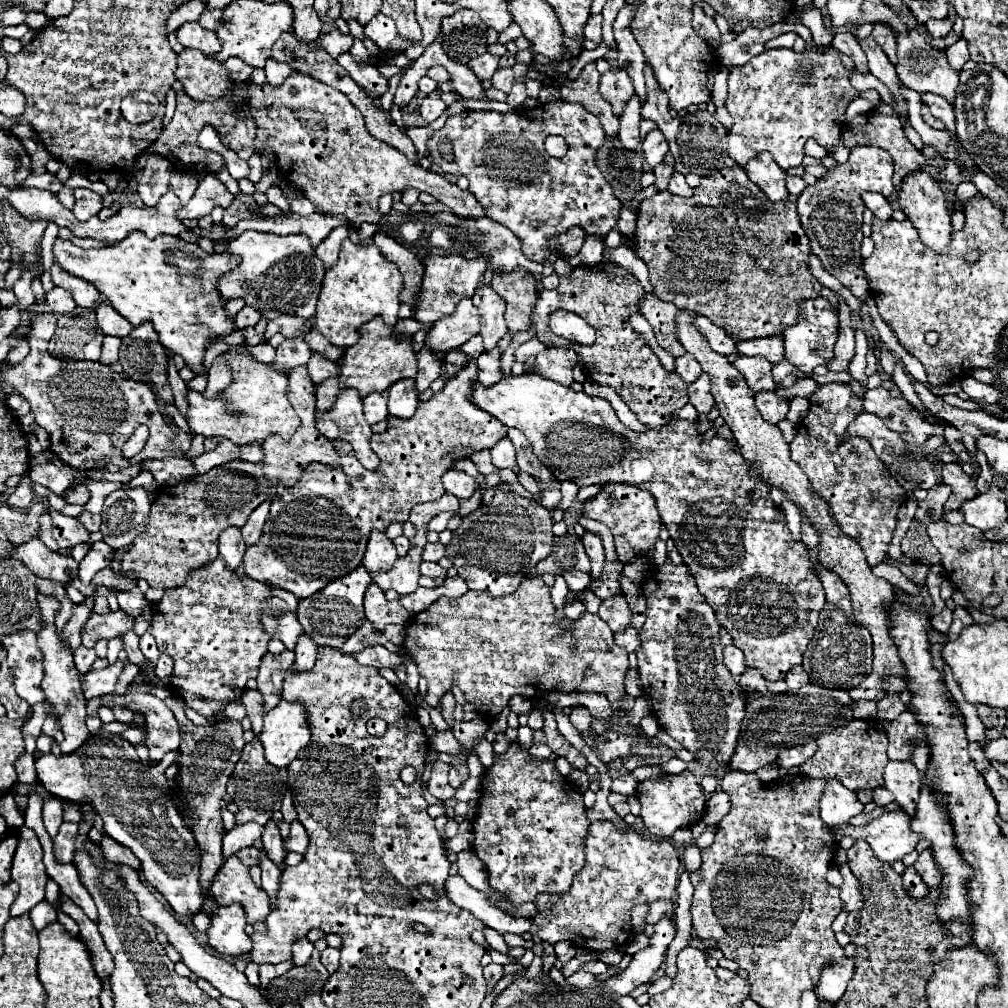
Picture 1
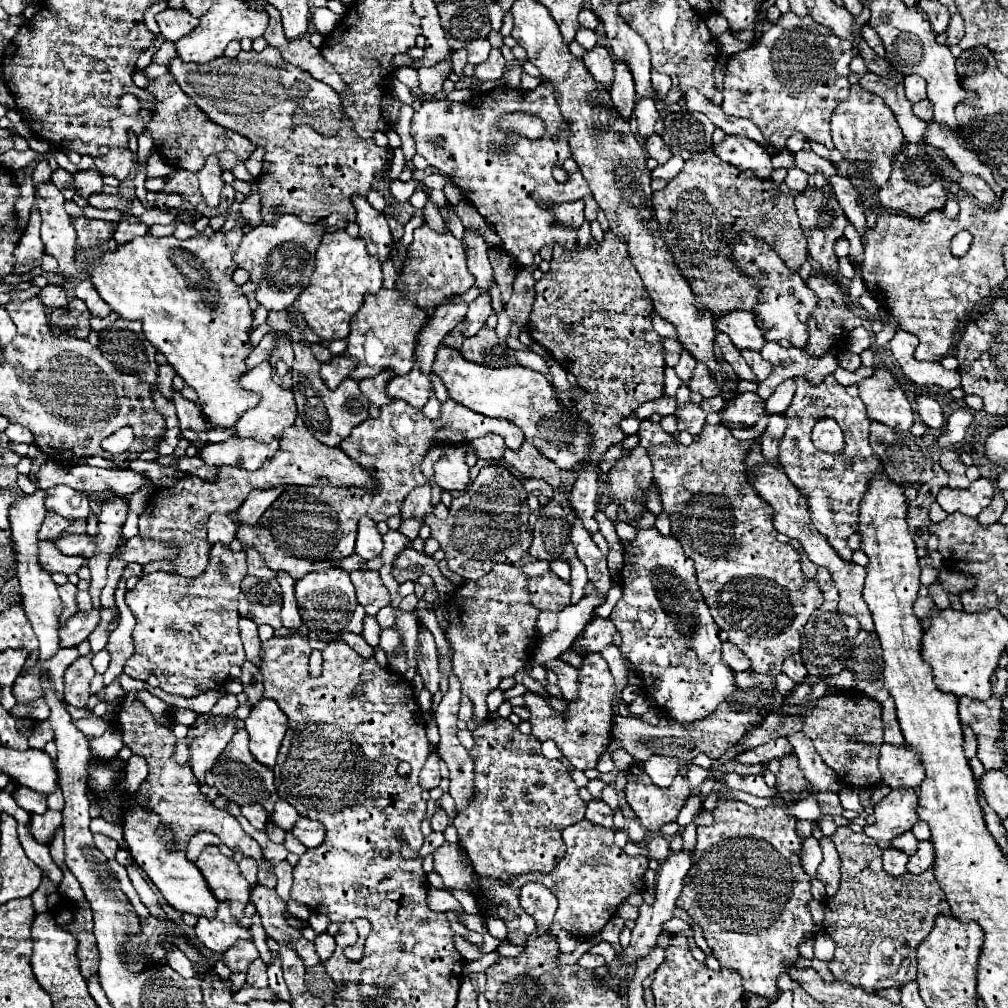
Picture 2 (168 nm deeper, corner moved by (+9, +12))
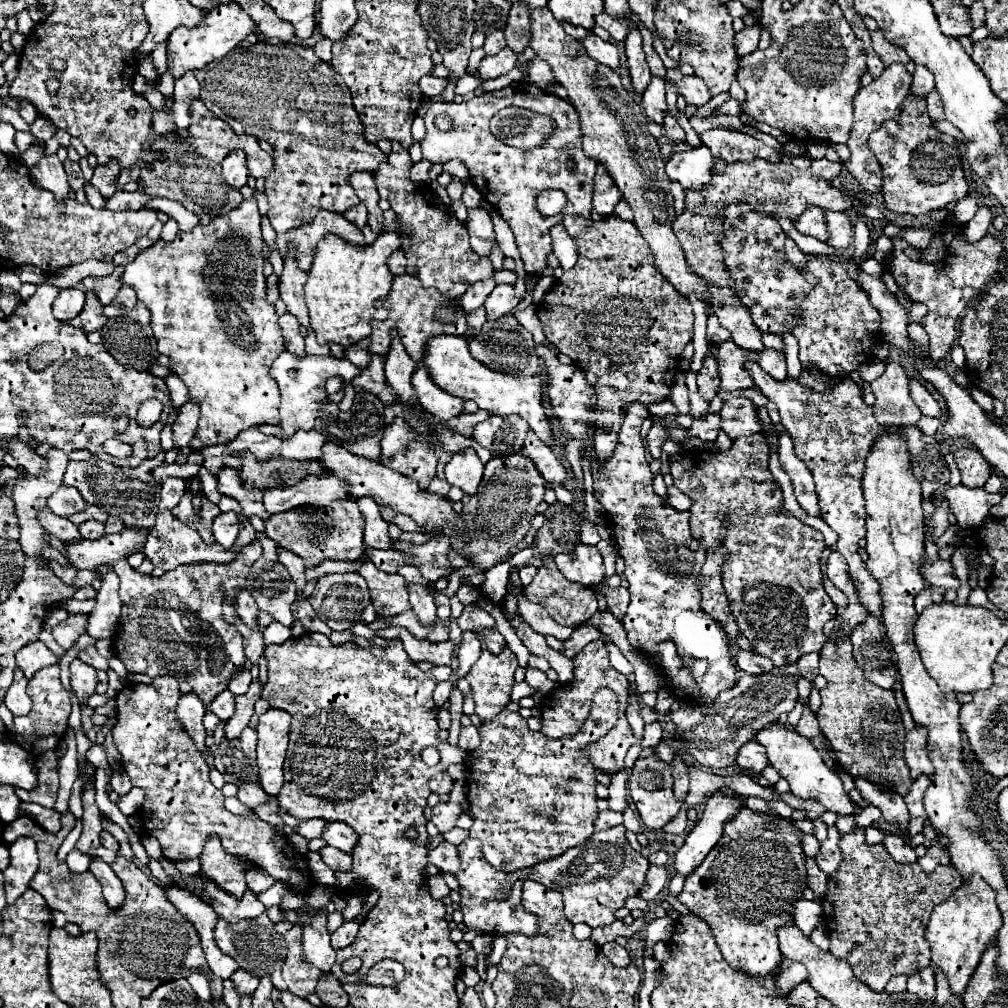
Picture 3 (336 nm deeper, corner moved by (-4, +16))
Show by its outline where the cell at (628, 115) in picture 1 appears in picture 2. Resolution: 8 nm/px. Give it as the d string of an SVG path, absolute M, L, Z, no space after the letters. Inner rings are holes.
M624 62L614 64L614 82L610 86L610 96L622 118L630 120L636 92L634 92L634 80L630 76L630 68Z

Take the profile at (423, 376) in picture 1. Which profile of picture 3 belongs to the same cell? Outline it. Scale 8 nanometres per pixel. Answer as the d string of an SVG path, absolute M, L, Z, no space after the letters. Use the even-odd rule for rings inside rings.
M493 278L471 284L471 288L467 288L467 292L465 292L465 294L463 294L463 298L461 298L463 310L465 310L467 314L471 314L475 308L483 306L485 298L491 294L491 290L493 290L493 288L495 288L495 280L493 280Z

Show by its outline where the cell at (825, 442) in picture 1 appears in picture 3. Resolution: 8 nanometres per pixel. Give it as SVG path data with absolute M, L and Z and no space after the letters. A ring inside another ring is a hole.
M747 360L745 368L755 380L755 386L777 404L777 410L781 414L781 426L793 436L797 458L803 460L813 474L821 506L821 518L839 536L835 550L845 558L851 576L859 582L859 598L863 600L861 604L881 622L879 584L867 572L867 566L857 552L857 542L865 538L865 498L861 486L865 458L871 452L875 438L885 434L887 428L879 426L879 422L873 418L873 408L863 402L863 392L859 384L849 376L845 376L831 392L821 394L801 386L797 380L773 380L755 360Z

